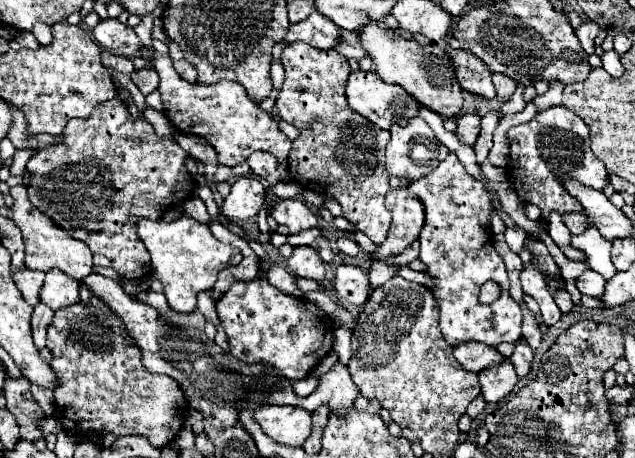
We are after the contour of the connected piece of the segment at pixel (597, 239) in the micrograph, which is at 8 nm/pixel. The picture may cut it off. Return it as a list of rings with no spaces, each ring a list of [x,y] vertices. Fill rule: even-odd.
[[[588,218],[588,228],[584,230],[584,234],[572,236],[572,246],[578,250],[584,250],[588,256],[588,266],[592,270],[596,270],[598,274],[602,274],[606,280],[610,280],[616,274],[616,268],[610,260],[612,242],[608,242],[606,238],[600,236],[592,218]]]

